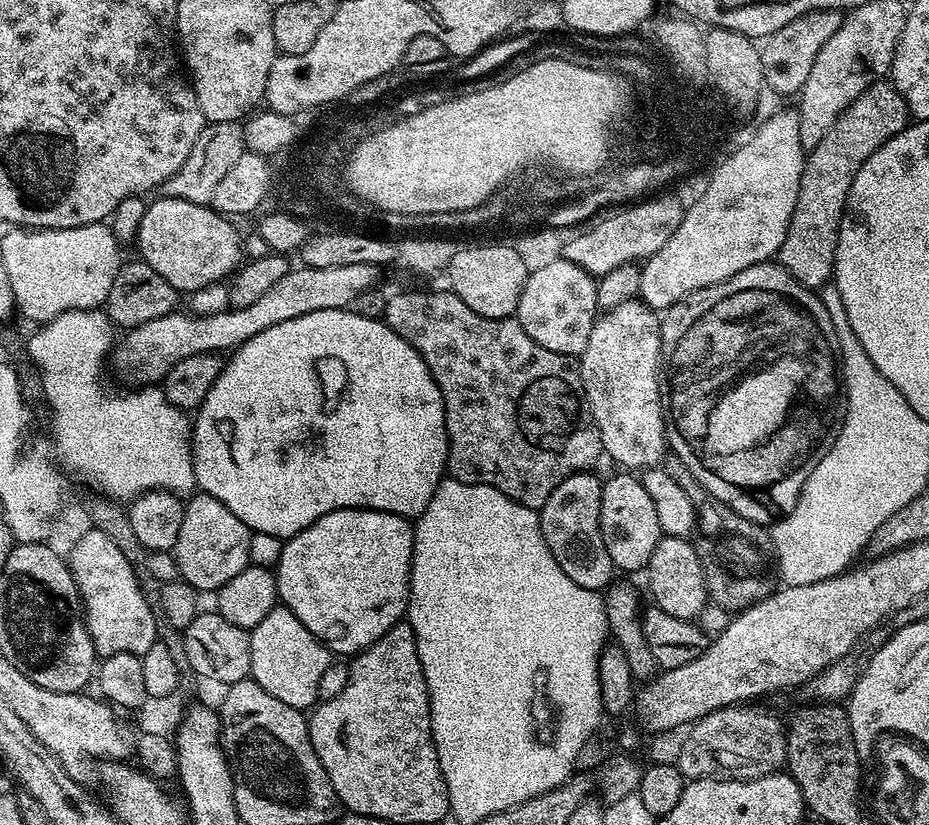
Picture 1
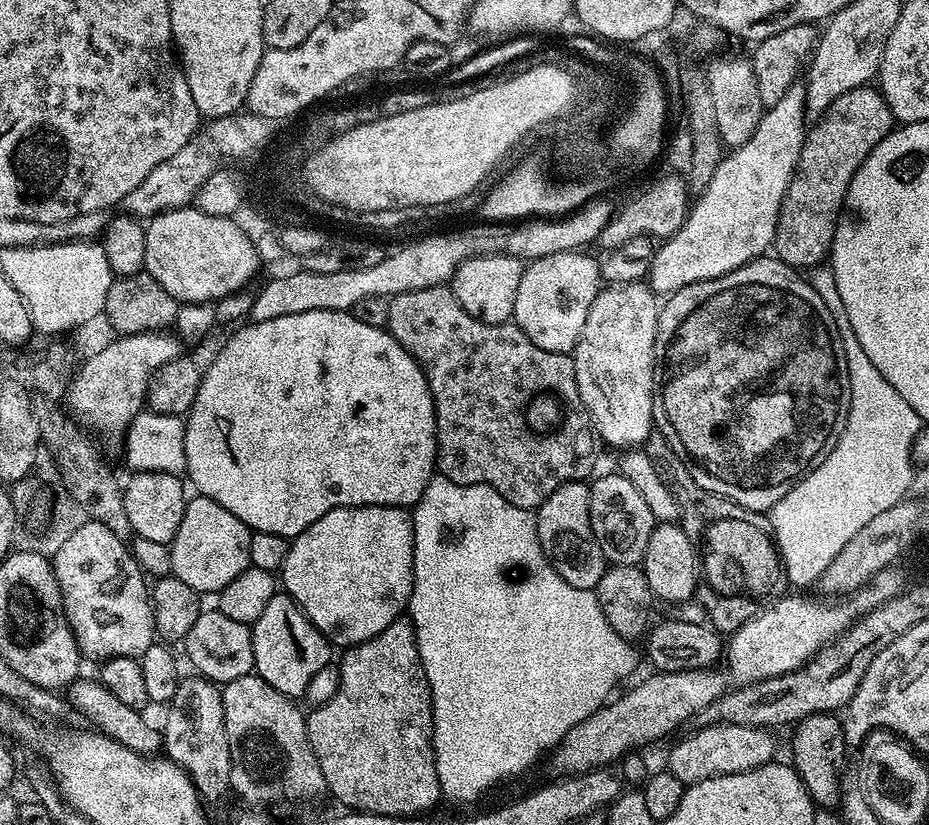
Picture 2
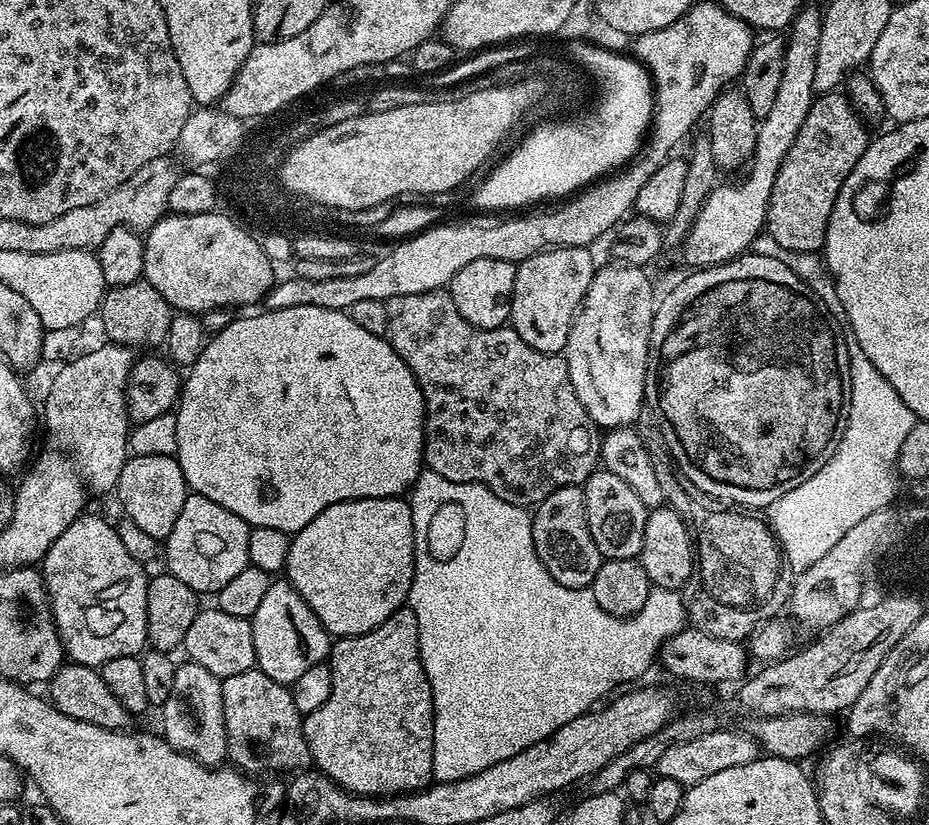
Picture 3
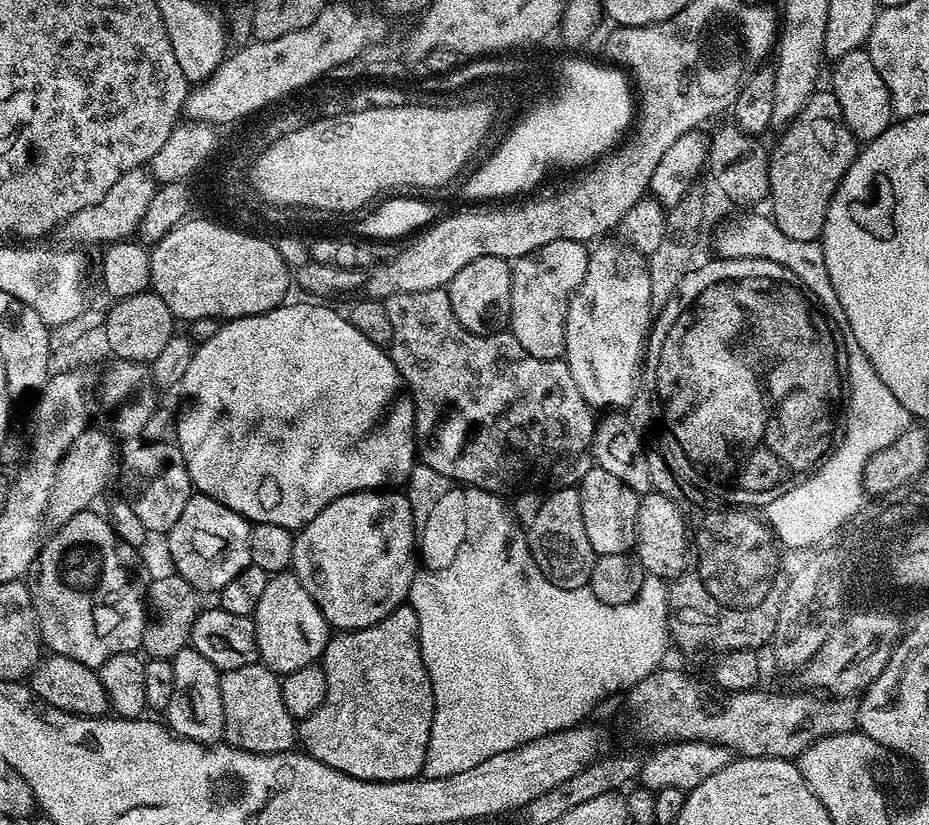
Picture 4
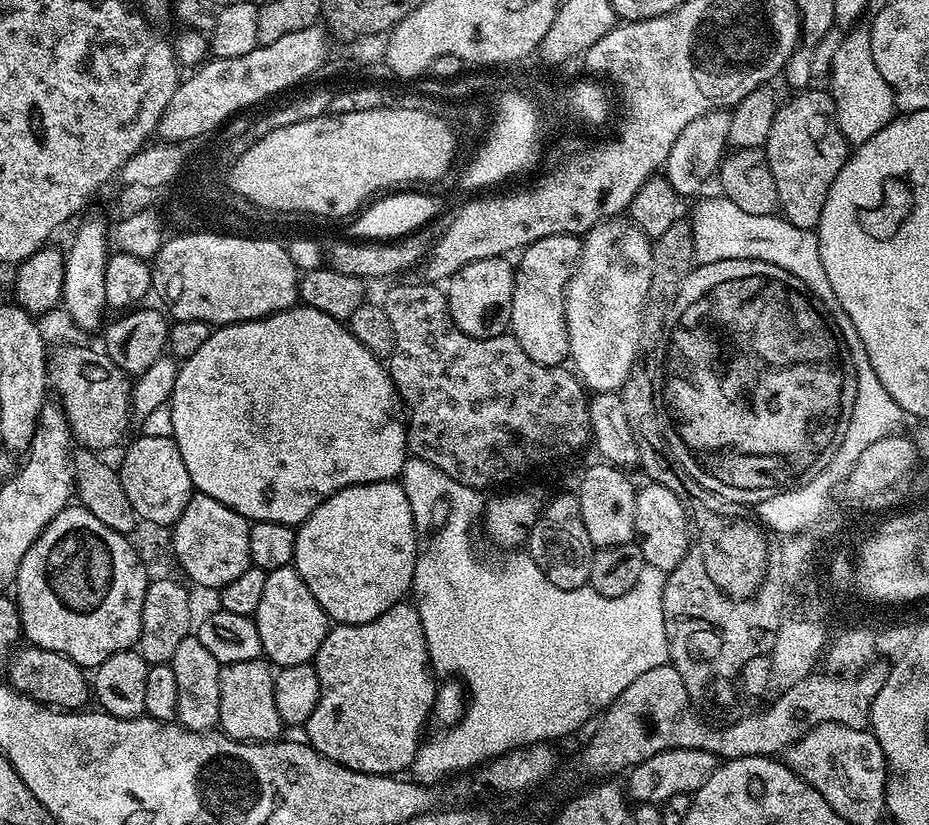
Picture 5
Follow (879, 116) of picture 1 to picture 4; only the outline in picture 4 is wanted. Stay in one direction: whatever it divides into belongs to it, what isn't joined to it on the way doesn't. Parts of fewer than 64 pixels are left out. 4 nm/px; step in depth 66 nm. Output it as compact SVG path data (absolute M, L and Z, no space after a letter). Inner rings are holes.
M817 90L777 136L780 137L776 145L771 145L768 157L770 215L778 230L789 238L798 238L798 242L820 240L830 198L856 157L856 135L846 126L835 94L831 90Z

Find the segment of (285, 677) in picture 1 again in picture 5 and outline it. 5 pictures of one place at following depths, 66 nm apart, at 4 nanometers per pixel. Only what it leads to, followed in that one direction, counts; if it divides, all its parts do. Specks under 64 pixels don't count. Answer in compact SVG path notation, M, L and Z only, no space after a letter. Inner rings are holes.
M292 566L268 573L266 587L262 590L262 603L258 605L254 619L258 638L262 638L263 659L277 669L313 663L318 646L322 646L330 627L328 616L322 606L318 606L318 598L310 594L310 586L302 582Z

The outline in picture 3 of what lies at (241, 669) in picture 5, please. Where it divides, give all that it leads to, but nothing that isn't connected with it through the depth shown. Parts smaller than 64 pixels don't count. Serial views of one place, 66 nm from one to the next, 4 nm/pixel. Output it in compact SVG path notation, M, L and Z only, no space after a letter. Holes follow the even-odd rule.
M257 667L242 674L225 676L220 685L228 755L239 771L245 774L292 774L309 767L310 757L304 737L302 713L294 706L292 693L285 685L274 682L274 678L266 678L266 674L262 674Z

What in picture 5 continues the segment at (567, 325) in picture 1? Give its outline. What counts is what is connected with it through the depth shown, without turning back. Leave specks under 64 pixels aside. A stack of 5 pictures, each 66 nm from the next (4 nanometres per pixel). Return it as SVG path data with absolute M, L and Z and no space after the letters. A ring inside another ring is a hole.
M554 234L534 241L523 249L515 261L514 302L511 335L542 366L555 368L569 359L568 327L564 317L564 295L580 261L581 237L576 234Z

